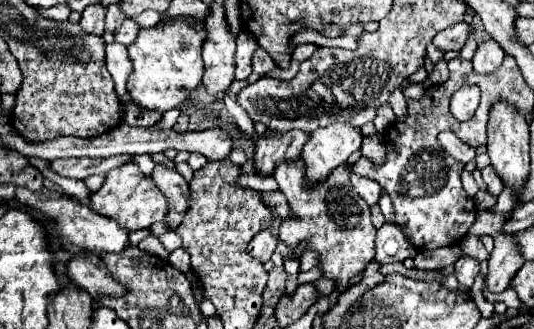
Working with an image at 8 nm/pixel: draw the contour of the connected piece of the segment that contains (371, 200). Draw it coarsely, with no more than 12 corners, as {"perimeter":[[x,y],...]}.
{"perimeter":[[350,172],[354,190],[368,206],[378,204],[380,184]]}

